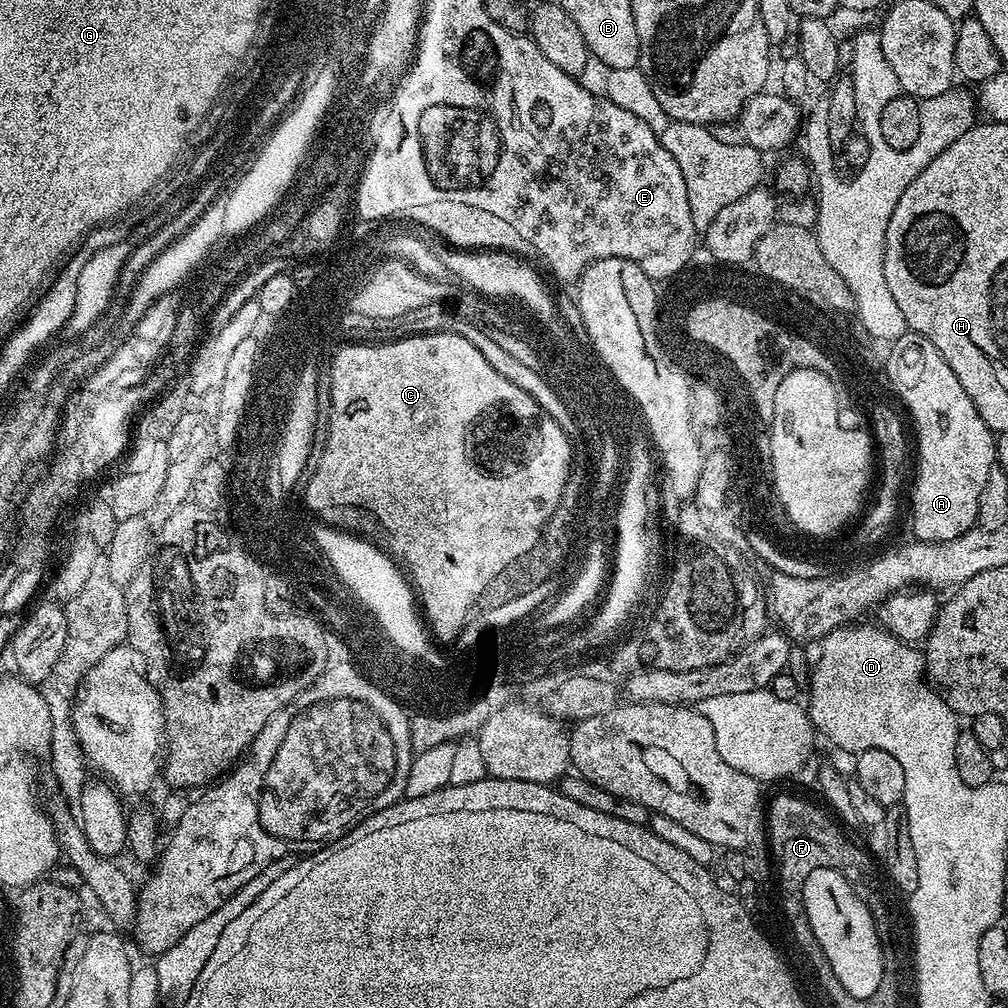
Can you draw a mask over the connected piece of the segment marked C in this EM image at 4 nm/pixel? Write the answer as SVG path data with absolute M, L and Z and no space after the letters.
M452 332L408 334L403 338L393 338L388 343L345 344L342 350L334 354L332 364L326 369L326 420L327 416L326 435L330 443L321 473L317 473L317 479L309 488L309 501L362 504L386 518L397 544L399 559L410 568L411 579L424 595L433 637L440 642L453 640L476 592L500 571L500 567L504 567L504 562L528 547L533 533L540 528L540 520L561 507L561 496L574 465L573 441L569 440L563 429L556 427L554 418L540 408L537 400L498 374L466 338Z

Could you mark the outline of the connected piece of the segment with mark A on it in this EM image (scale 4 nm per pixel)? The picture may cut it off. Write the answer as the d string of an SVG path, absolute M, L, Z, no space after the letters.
M911 330L892 342L896 352L890 354L890 382L904 392L920 432L920 488L914 490L910 503L911 535L926 542L950 542L950 538L977 527L978 498L982 498L982 486L996 464L997 437L982 422L970 394L946 366L946 358L934 350L934 342Z

